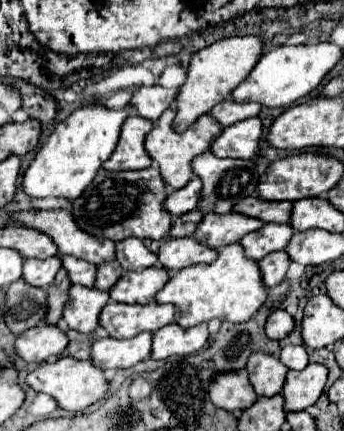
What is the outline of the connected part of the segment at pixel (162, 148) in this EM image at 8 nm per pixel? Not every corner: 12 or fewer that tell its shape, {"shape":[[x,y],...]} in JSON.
{"shape":[[174,105],[154,121],[144,149],[170,189],[192,179],[192,159],[222,127],[208,115],[184,133]]}

